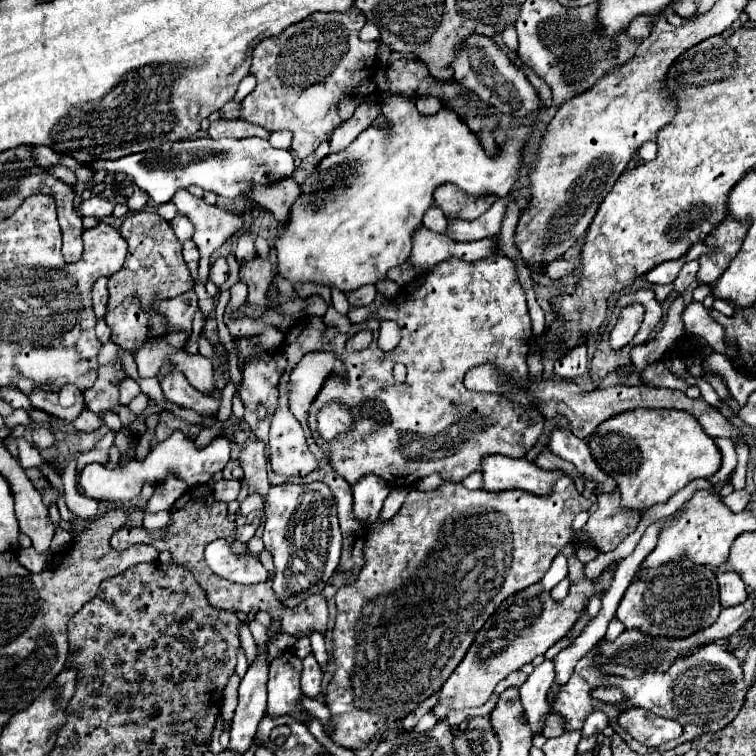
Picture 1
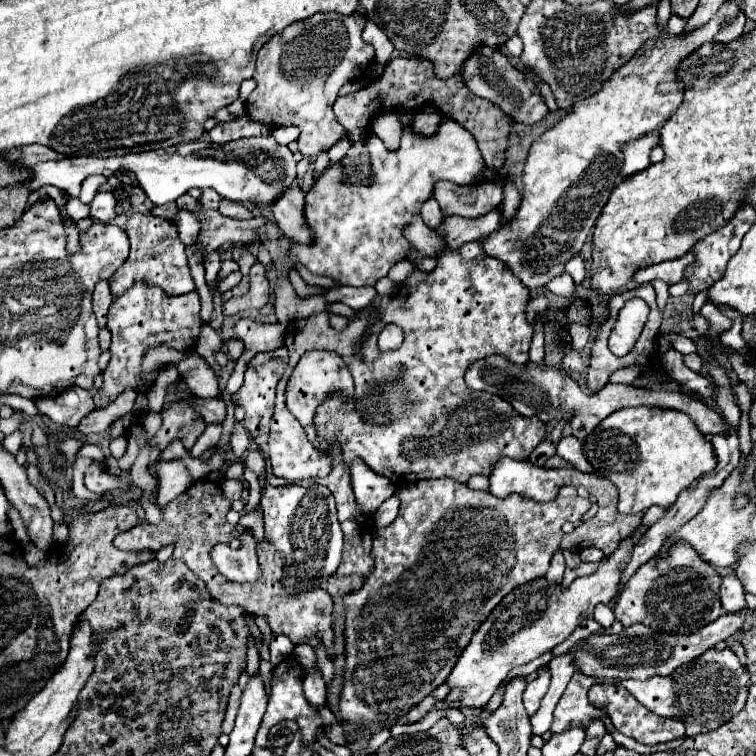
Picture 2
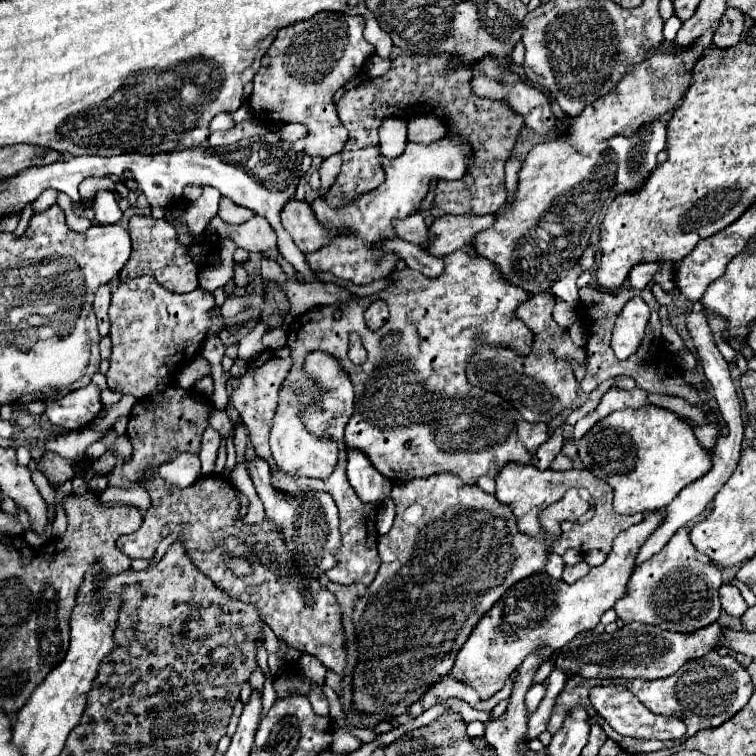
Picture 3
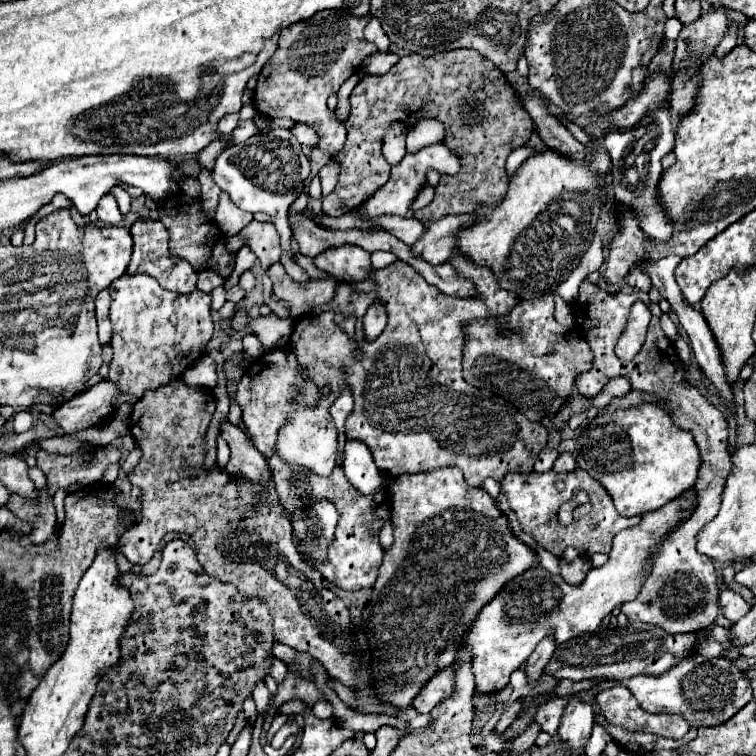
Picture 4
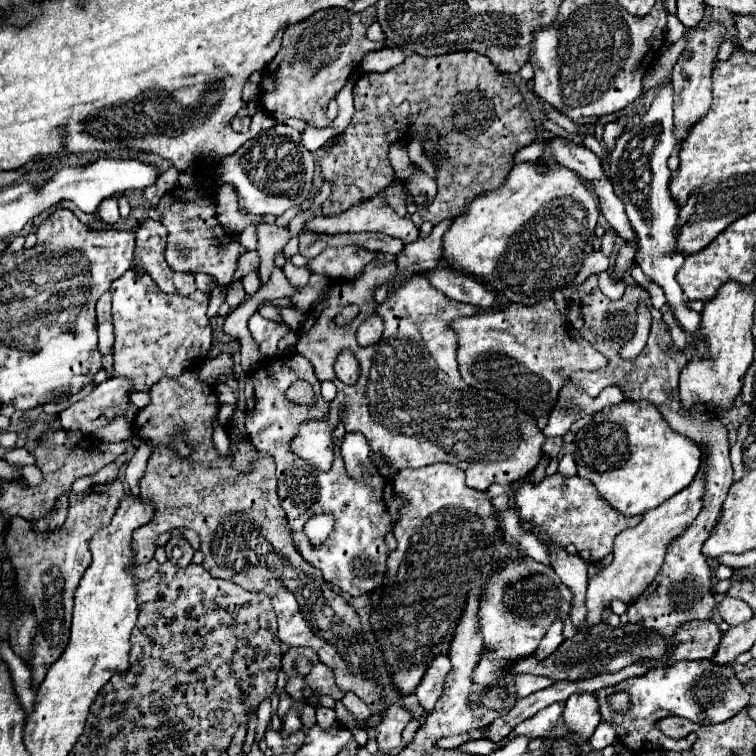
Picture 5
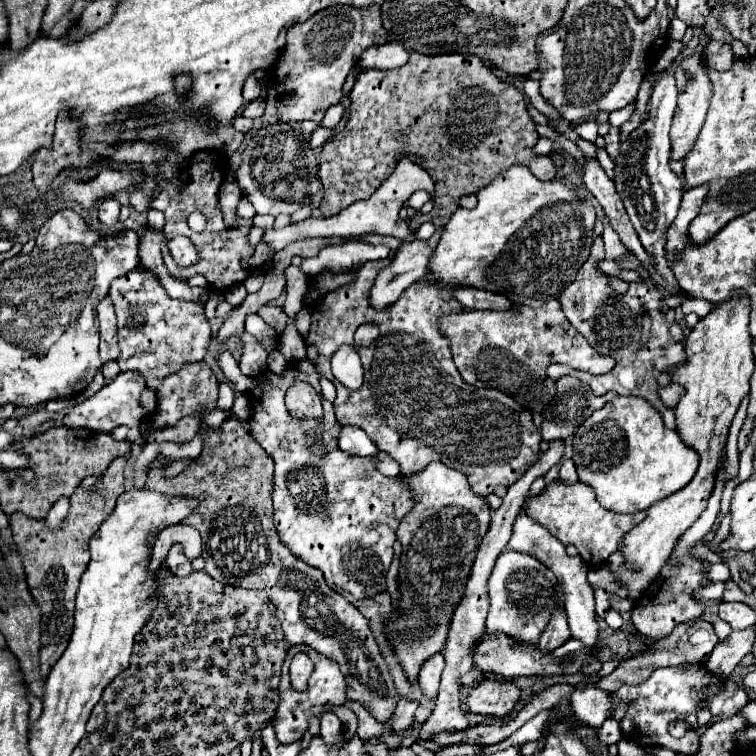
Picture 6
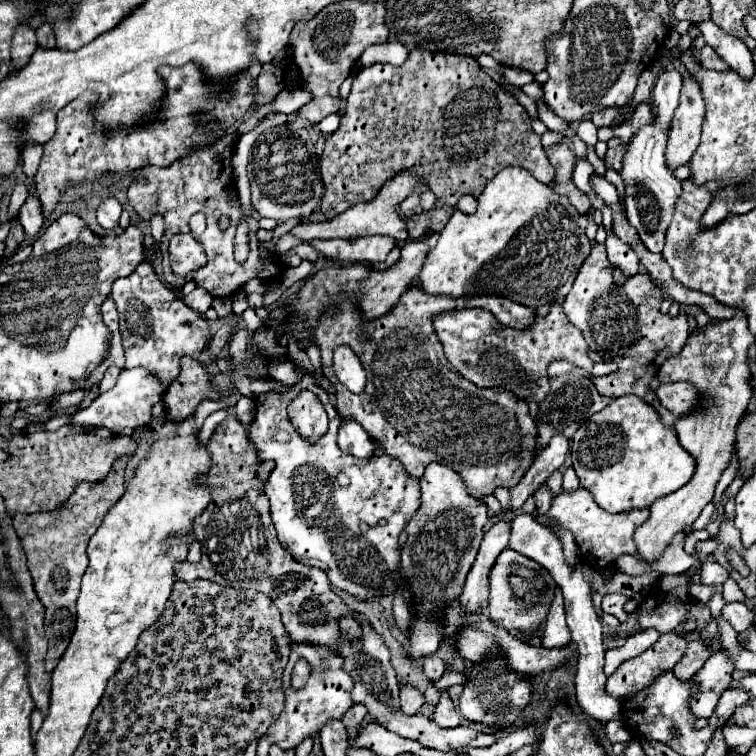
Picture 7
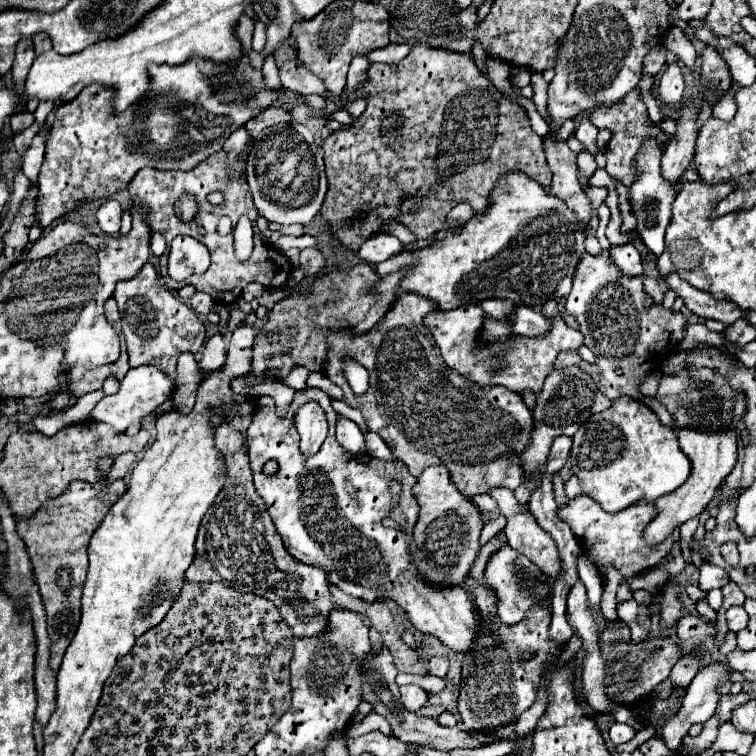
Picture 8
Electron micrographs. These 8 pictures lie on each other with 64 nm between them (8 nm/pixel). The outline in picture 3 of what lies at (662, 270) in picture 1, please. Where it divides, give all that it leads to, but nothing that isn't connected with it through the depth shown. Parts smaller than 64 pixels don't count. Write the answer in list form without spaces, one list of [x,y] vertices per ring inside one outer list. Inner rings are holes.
[[[652,262],[652,264],[636,264],[630,270],[630,284],[634,288],[638,288],[638,290],[644,288],[644,286],[648,286],[652,282],[652,278],[658,274],[658,270],[660,270],[660,266],[656,262]]]

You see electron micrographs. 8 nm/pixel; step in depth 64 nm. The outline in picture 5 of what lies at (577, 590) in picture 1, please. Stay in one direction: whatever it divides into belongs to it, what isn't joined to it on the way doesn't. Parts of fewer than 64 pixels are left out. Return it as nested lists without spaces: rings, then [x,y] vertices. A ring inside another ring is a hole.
[[[698,474],[696,480],[692,482],[692,486],[684,488],[682,492],[678,492],[676,496],[672,496],[658,508],[644,512],[642,522],[638,526],[620,532],[614,538],[612,564],[602,568],[600,572],[596,572],[596,576],[592,576],[588,580],[586,622],[584,622],[584,626],[588,630],[602,622],[602,612],[604,612],[604,608],[610,608],[612,600],[622,600],[624,604],[632,604],[632,600],[636,600],[640,596],[640,592],[644,592],[644,588],[654,580],[654,576],[660,570],[660,564],[664,560],[668,540],[676,538],[676,534],[680,534],[684,528],[688,528],[688,524],[692,524],[692,520],[696,518],[696,512],[700,512],[702,492],[704,492],[704,486],[700,484],[700,474]],[[532,558],[502,560],[486,584],[482,596],[478,620],[484,650],[480,654],[478,666],[472,672],[474,684],[482,688],[500,684],[500,680],[508,676],[512,664],[532,656],[552,622],[560,620],[564,624],[564,638],[580,632],[580,628],[576,628],[570,620],[570,608],[574,600],[570,588],[562,584],[550,566],[544,566]]]

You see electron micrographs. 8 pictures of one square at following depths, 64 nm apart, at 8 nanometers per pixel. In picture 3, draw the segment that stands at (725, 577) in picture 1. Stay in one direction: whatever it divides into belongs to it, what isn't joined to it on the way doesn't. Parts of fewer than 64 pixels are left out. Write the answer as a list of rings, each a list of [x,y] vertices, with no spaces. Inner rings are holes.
[[[730,582],[722,584],[720,588],[720,600],[722,600],[722,610],[730,616],[742,616],[748,610],[748,604],[744,602],[740,590],[736,586],[732,586]]]

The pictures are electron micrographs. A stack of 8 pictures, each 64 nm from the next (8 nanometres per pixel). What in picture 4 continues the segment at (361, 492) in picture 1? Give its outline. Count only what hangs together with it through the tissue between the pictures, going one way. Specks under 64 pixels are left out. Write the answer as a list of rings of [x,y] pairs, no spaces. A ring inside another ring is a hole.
[[[346,442],[344,472],[350,484],[358,488],[364,496],[376,496],[380,490],[384,490],[384,476],[376,468],[366,444]]]

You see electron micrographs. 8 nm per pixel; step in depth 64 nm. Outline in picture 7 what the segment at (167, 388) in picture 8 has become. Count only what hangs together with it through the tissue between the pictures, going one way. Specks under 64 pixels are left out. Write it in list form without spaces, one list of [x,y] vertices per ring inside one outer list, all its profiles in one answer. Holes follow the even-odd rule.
[[[144,368],[122,370],[116,386],[108,392],[102,392],[90,406],[78,408],[70,416],[70,424],[74,424],[74,426],[104,426],[110,432],[122,432],[124,428],[138,430],[140,426],[150,424],[150,420],[152,420],[150,410],[154,404],[158,404],[162,400],[162,394],[164,394],[164,388],[160,386],[160,382],[150,372],[144,372]]]

